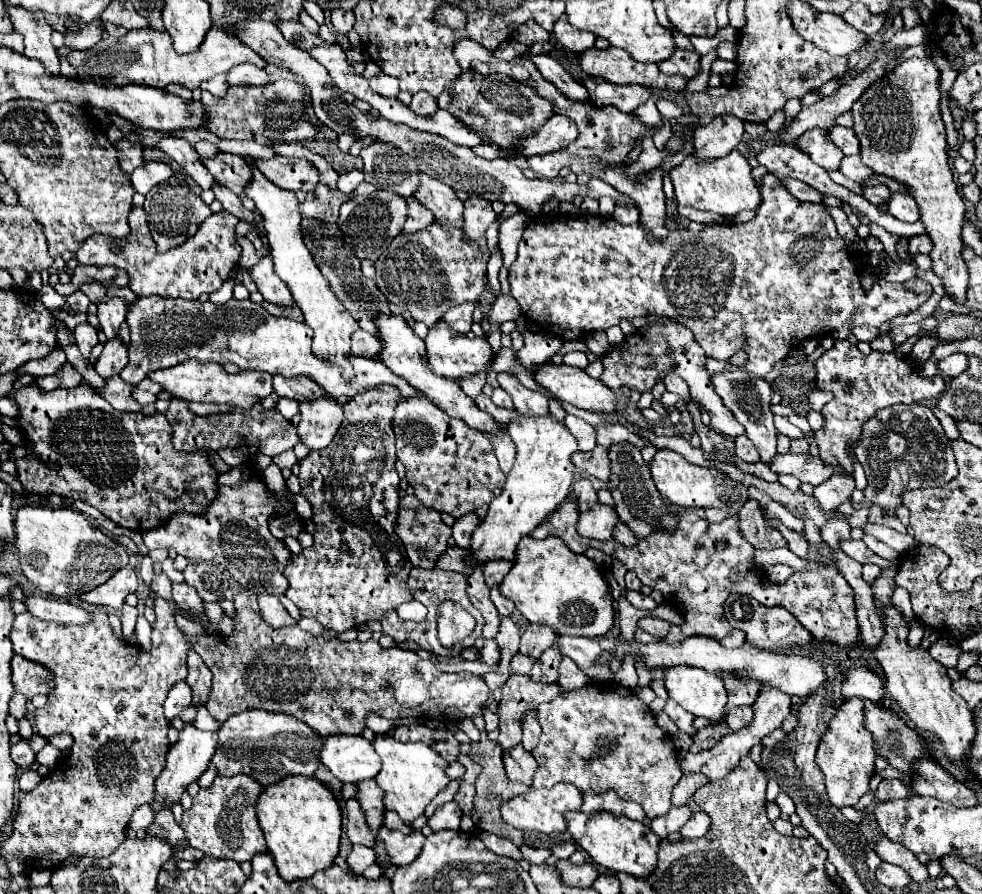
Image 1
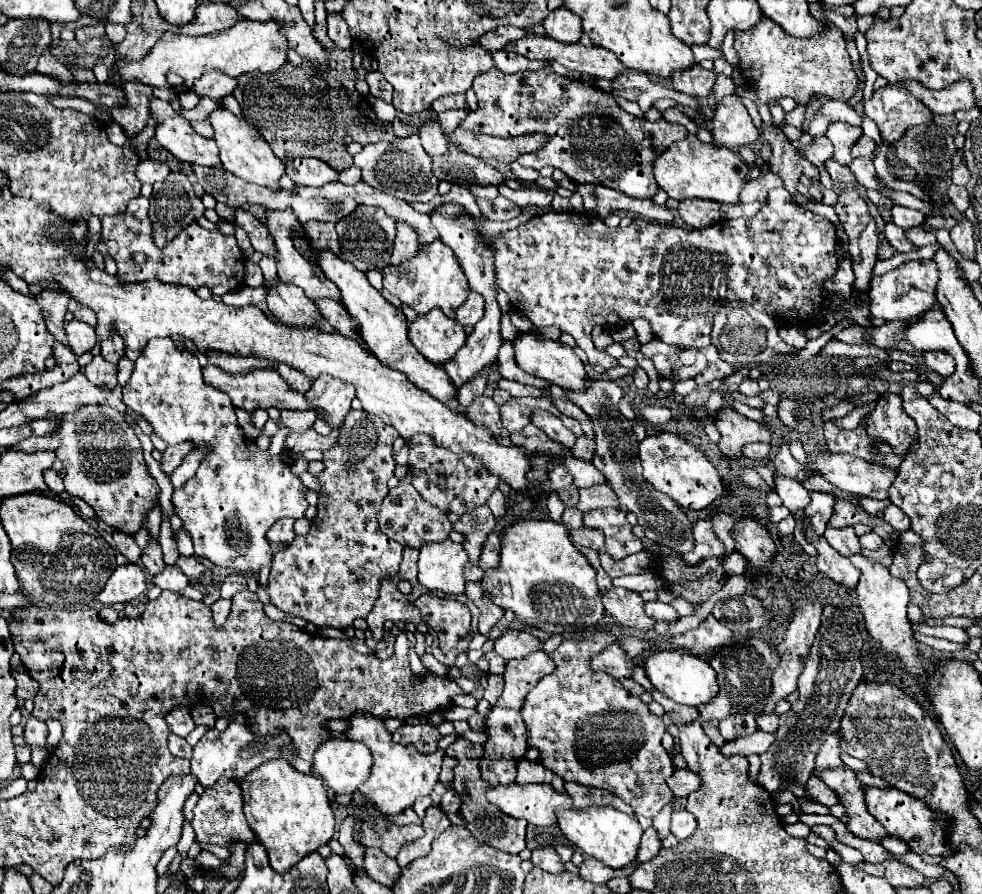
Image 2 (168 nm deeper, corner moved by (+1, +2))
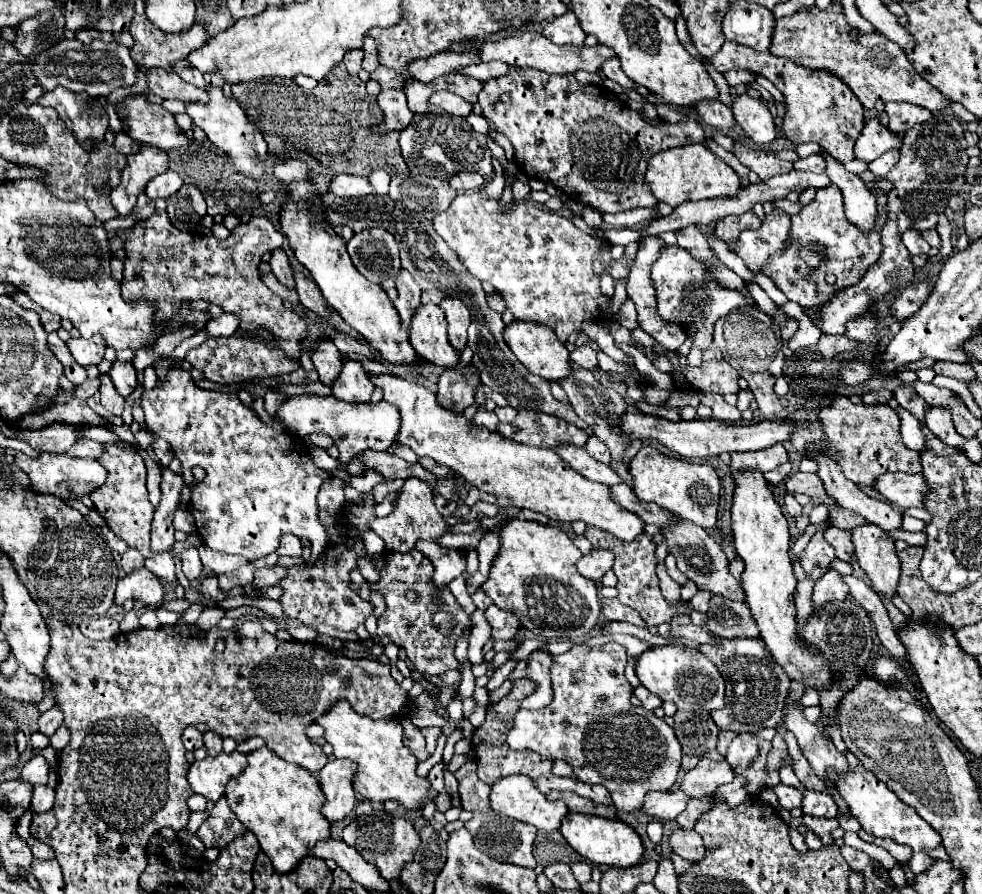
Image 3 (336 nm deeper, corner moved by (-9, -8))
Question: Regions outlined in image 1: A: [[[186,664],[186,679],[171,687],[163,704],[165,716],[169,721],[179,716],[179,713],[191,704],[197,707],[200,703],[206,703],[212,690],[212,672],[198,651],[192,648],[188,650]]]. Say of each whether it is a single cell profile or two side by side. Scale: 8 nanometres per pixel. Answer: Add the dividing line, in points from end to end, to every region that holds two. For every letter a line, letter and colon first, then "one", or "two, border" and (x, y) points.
A: two, border (186, 679), (186, 683), (192, 692), (192, 703)

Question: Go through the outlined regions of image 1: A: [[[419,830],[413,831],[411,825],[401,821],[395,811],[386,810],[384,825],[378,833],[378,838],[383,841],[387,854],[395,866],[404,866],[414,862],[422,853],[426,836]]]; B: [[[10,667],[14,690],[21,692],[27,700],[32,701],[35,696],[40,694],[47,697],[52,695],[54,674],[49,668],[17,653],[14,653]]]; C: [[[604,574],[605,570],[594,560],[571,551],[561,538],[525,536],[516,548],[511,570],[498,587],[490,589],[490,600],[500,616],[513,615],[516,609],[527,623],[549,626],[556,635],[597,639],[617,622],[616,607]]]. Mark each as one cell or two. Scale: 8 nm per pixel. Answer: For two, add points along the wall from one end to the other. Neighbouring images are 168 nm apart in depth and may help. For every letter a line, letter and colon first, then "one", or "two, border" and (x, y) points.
A: two, border (384, 824), (386, 827), (398, 829), (405, 834), (414, 831)
B: one
C: two, border (499, 586), (499, 590), (516, 608)

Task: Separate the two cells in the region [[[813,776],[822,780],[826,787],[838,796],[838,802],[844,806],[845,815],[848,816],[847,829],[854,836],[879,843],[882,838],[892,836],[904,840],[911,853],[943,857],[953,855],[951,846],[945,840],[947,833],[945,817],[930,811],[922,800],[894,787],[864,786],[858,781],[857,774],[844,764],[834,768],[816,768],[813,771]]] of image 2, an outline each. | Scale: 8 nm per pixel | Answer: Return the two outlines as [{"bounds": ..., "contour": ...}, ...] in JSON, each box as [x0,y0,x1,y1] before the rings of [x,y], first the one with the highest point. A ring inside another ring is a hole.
[{"bounds":[813,764,889,843],"contour":[[[840,764],[834,768],[816,768],[813,776],[822,780],[826,787],[838,796],[838,802],[844,806],[845,815],[848,816],[847,829],[854,836],[879,843],[882,838],[889,836],[882,825],[868,812],[863,800],[864,785],[858,781],[857,774],[848,766]]]},{"bounds":[863,785,953,857],"contour":[[[872,785],[864,786],[863,800],[865,800],[870,815],[882,825],[888,835],[904,840],[911,853],[943,857],[953,855],[951,846],[945,840],[947,833],[945,817],[930,811],[922,800],[905,794],[898,788],[880,788]]]}]

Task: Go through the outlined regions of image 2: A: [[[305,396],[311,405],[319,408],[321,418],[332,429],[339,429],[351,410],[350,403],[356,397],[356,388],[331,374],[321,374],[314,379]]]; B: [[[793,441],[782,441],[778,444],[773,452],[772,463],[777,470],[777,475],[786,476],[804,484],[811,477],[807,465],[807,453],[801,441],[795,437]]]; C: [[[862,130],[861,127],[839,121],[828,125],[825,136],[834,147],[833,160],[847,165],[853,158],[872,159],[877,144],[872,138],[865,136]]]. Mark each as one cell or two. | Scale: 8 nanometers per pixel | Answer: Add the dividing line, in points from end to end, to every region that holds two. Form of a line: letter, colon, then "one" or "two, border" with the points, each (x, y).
A: one
B: two, border (788, 442), (789, 453), (796, 460), (806, 463)
C: two, border (863, 135), (851, 148), (850, 153), (853, 157)

